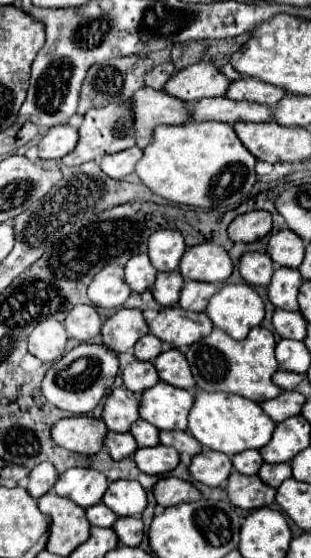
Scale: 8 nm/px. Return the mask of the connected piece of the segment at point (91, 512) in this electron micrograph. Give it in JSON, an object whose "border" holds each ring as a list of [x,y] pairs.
{"border":[[[99,502],[87,510],[87,520],[93,526],[113,526],[117,520],[117,514],[113,510],[109,510],[103,502]]]}

